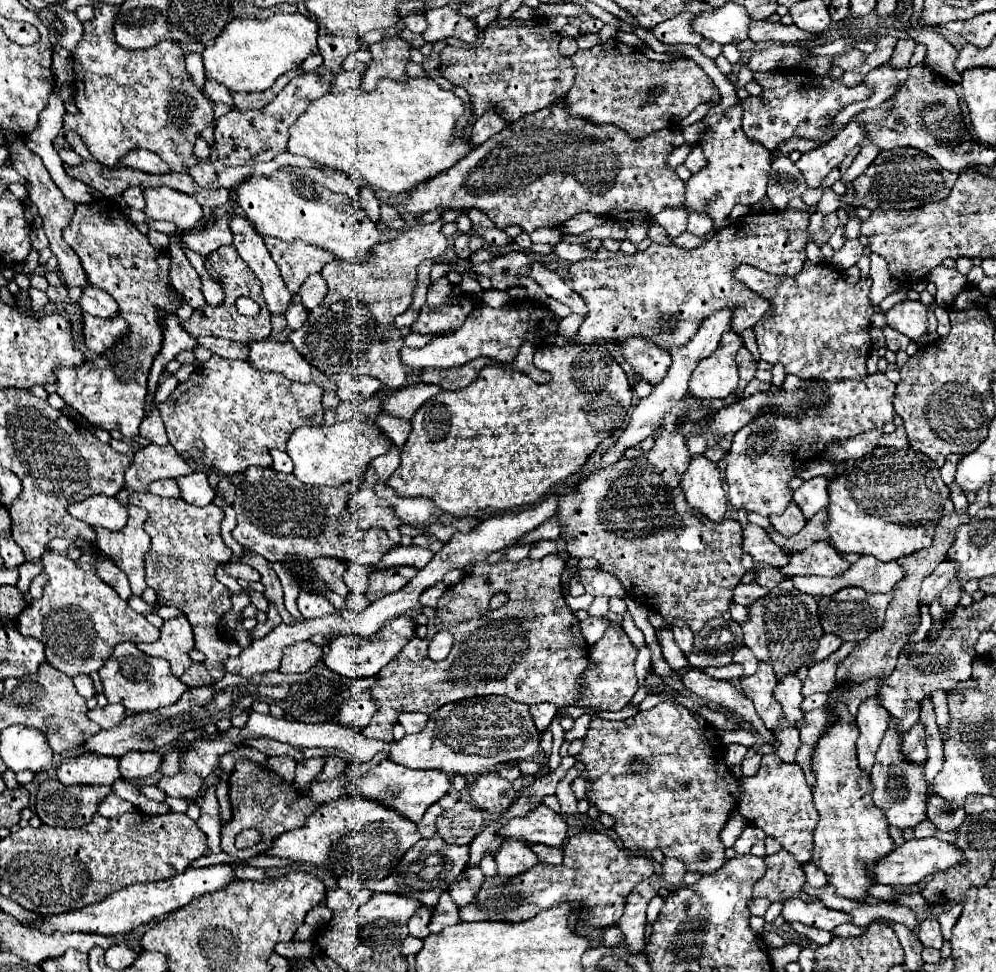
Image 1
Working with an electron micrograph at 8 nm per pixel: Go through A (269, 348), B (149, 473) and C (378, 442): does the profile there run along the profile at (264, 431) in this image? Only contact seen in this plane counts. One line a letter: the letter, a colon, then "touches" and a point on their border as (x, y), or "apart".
A: touches (282, 375)
B: touches (174, 449)
C: touches (297, 428)

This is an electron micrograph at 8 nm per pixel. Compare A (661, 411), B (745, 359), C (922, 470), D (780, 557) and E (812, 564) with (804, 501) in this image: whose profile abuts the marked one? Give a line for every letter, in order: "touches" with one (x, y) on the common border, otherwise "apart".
A: apart
B: apart
C: touches (827, 494)
D: apart
E: apart

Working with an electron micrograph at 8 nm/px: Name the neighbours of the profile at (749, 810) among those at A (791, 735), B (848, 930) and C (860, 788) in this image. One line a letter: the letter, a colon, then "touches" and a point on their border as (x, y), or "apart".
A: touches (783, 760)
B: apart
C: touches (817, 821)

